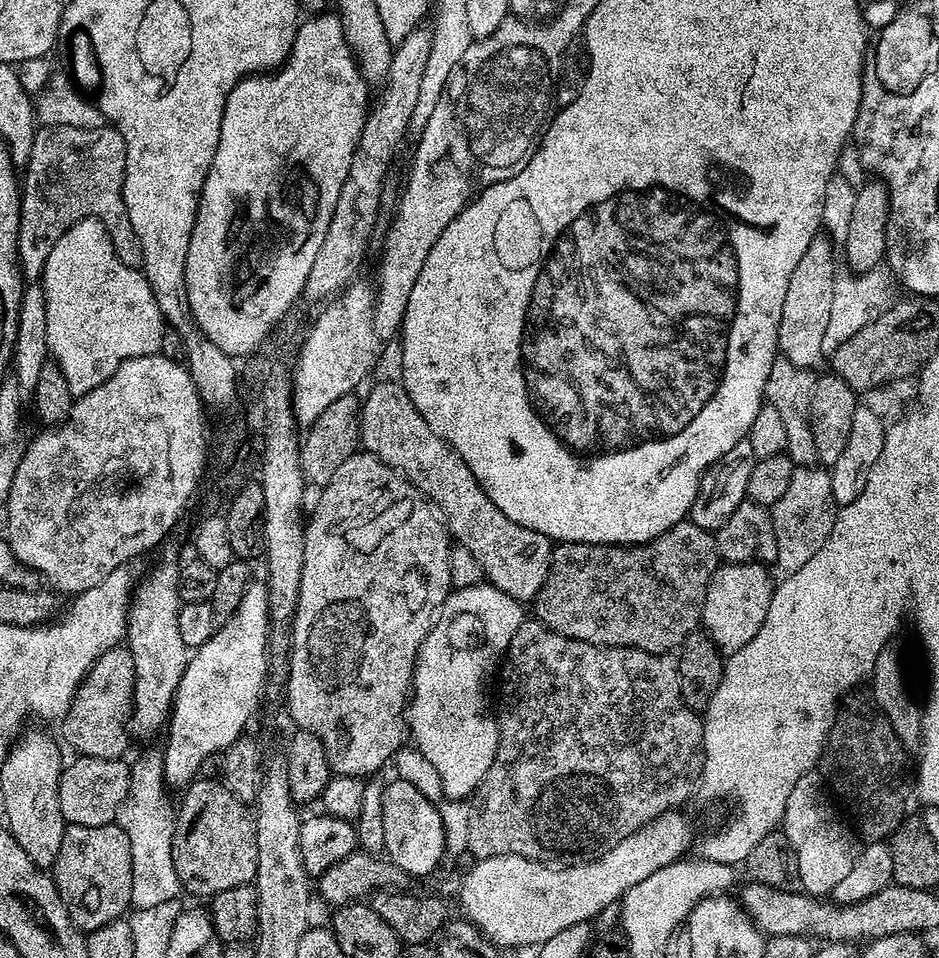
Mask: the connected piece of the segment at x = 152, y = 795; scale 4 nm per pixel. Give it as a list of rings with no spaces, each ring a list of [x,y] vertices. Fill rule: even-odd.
[[[161,745],[148,747],[136,760],[129,765],[129,772],[131,774],[131,784],[128,787],[126,798],[123,799],[116,815],[116,823],[126,832],[126,836],[130,841],[131,852],[131,905],[137,909],[146,909],[147,907],[158,906],[161,902],[177,899],[181,893],[180,879],[177,876],[177,871],[174,870],[173,854],[172,854],[172,840],[173,840],[173,826],[174,822],[170,813],[168,812],[168,802],[166,800],[167,785],[164,783],[164,750]]]

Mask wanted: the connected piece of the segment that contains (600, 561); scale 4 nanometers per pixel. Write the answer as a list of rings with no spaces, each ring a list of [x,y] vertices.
[[[691,518],[679,520],[670,530],[666,530],[658,538],[654,538],[645,544],[587,544],[586,542],[574,542],[573,544],[557,543],[552,549],[552,561],[550,570],[546,574],[546,582],[542,582],[542,590],[536,595],[534,601],[535,619],[546,625],[550,630],[562,634],[566,638],[574,638],[582,642],[600,644],[603,648],[637,648],[647,652],[658,652],[661,654],[671,653],[679,649],[680,644],[691,632],[697,631],[702,624],[702,613],[704,610],[704,599],[708,583],[718,567],[718,553],[716,551],[716,537],[707,532],[702,526],[698,526]]]

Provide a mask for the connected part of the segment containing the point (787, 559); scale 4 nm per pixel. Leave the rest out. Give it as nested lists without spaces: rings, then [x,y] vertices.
[[[796,466],[790,486],[770,511],[774,538],[778,542],[775,567],[781,568],[784,574],[796,572],[806,566],[806,562],[810,562],[818,550],[822,550],[826,538],[832,533],[838,505],[832,496],[831,471],[824,466]]]

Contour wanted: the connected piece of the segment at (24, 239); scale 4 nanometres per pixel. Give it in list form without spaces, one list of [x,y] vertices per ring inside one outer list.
[[[44,126],[37,131],[30,158],[22,172],[20,193],[20,229],[16,258],[25,281],[36,282],[41,279],[49,246],[62,238],[62,234],[66,234],[66,230],[70,230],[70,226],[74,226],[79,220],[101,220],[110,234],[118,258],[122,258],[122,262],[126,262],[126,266],[131,268],[141,267],[142,246],[138,242],[138,234],[134,234],[134,226],[130,226],[130,214],[124,201],[125,166],[124,139],[111,126],[94,130],[78,130],[78,126]]]

